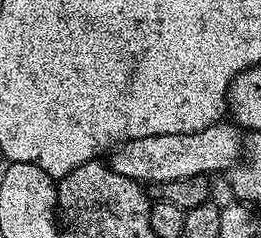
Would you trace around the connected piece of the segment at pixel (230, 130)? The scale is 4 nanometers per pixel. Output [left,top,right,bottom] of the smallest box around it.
[111,120,243,184]

